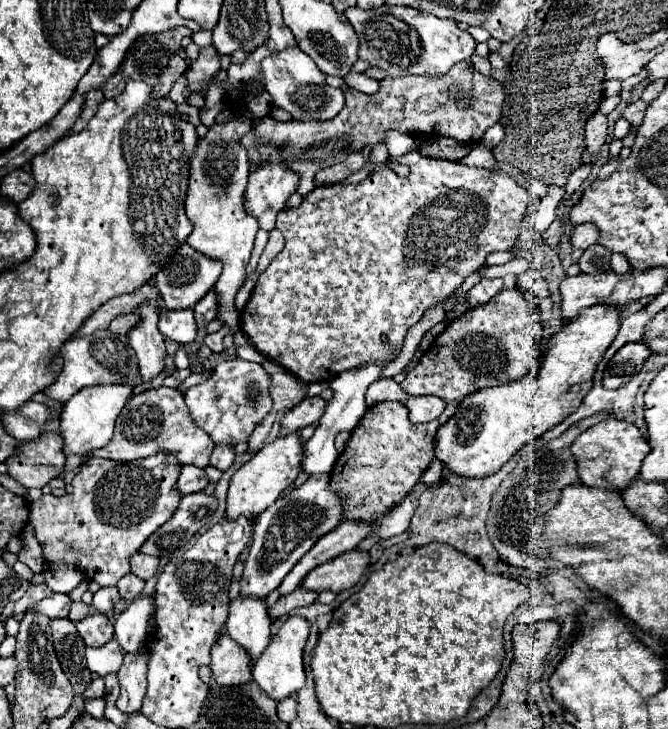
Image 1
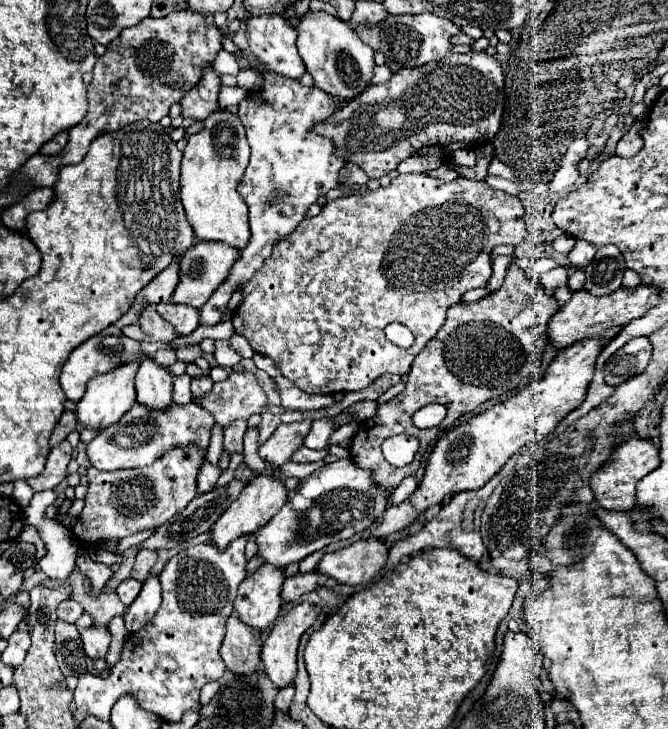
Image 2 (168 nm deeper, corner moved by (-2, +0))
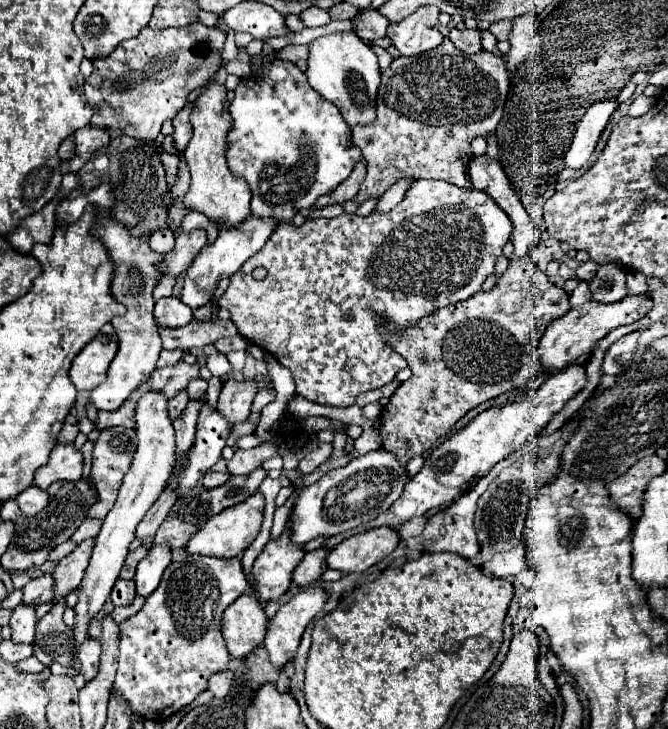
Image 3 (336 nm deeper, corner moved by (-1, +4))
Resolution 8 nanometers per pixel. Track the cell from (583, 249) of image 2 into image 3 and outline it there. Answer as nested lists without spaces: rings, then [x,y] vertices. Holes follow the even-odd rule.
[[[588,260],[588,262],[584,262],[584,264],[580,264],[578,266],[578,270],[576,270],[576,276],[580,278],[580,280],[592,280],[592,276],[596,274],[596,270],[598,270],[598,264],[594,262],[594,260]]]

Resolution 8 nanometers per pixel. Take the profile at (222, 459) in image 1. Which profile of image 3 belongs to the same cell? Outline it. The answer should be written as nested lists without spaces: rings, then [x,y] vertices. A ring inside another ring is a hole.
[[[226,380],[218,398],[218,412],[234,426],[238,422],[246,422],[250,414],[250,404],[256,396],[256,382],[254,380]]]

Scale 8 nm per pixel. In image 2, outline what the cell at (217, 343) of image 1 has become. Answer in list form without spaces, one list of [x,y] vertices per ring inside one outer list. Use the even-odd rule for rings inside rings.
[[[217,340],[215,342],[215,360],[217,360],[219,366],[229,368],[229,366],[239,364],[241,356],[231,348],[231,342],[229,340]]]

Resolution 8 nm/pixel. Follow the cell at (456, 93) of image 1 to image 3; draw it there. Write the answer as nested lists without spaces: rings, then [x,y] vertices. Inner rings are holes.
[[[448,38],[436,50],[412,58],[396,58],[388,70],[382,70],[382,82],[376,96],[376,120],[352,128],[352,142],[356,142],[356,146],[362,150],[362,158],[366,160],[368,170],[368,190],[358,192],[358,202],[364,202],[370,196],[382,196],[402,176],[414,176],[416,180],[442,178],[450,184],[470,188],[470,142],[476,136],[494,134],[502,118],[508,86],[510,74],[502,56],[496,56],[488,50],[480,50],[478,54],[464,54],[462,50],[454,48],[454,44]]]

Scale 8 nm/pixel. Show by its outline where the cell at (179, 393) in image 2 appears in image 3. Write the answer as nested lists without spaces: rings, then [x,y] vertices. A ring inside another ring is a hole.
[[[180,390],[174,398],[170,398],[170,402],[168,402],[168,414],[170,414],[172,420],[182,414],[186,402],[188,402],[188,392],[186,390]]]

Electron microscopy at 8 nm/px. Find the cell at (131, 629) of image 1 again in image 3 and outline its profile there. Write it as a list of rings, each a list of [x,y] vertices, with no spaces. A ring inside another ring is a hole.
[[[160,544],[160,546],[152,546],[148,556],[140,562],[140,566],[136,568],[136,592],[142,598],[148,598],[160,584],[162,572],[166,570],[166,566],[172,562],[172,554],[170,548]]]

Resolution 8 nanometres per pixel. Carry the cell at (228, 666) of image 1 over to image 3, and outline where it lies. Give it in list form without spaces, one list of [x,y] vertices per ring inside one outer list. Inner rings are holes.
[[[244,592],[224,610],[222,616],[222,634],[230,656],[246,658],[252,650],[262,646],[266,626],[268,618],[264,608],[256,602],[256,598],[252,598],[250,592]]]

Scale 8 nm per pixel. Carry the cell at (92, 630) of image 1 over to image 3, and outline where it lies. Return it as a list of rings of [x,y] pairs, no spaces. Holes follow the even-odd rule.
[[[86,638],[78,648],[78,660],[82,666],[80,672],[86,676],[86,680],[92,680],[96,676],[98,660],[100,660],[100,640]]]

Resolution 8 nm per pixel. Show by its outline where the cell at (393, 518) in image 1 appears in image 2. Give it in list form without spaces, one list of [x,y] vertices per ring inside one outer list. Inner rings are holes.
[[[405,476],[403,482],[393,490],[391,494],[391,504],[401,504],[405,498],[409,498],[417,490],[417,478],[415,476]]]

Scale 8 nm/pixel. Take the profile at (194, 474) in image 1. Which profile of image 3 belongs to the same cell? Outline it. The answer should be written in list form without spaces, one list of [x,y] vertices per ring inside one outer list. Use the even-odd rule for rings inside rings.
[[[206,472],[206,476],[202,478],[204,488],[216,488],[222,486],[226,480],[230,478],[230,474],[220,474],[220,472]]]

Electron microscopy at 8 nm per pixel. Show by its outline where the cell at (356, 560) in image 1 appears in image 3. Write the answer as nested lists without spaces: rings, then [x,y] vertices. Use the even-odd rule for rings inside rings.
[[[374,528],[354,534],[328,552],[326,564],[344,574],[364,572],[386,558],[398,546],[398,540],[398,532],[392,528]]]

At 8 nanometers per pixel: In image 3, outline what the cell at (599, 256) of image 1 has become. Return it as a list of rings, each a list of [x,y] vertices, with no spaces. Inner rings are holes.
[[[606,262],[598,268],[596,278],[590,280],[592,300],[596,302],[618,302],[628,294],[626,290],[626,268],[620,262]]]

